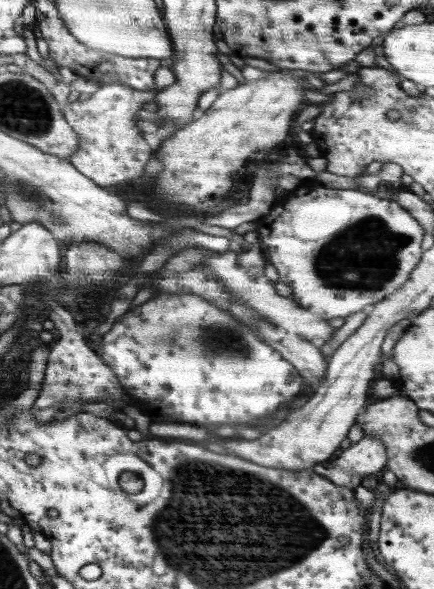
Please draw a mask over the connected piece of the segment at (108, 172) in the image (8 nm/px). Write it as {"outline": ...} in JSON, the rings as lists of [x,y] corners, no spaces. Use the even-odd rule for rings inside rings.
{"outline":[[[120,82],[100,84],[90,99],[66,102],[62,107],[66,122],[81,137],[81,149],[72,155],[69,163],[83,172],[94,183],[128,185],[144,172],[152,150],[135,125],[136,112],[155,99],[159,89],[138,90]]]}

